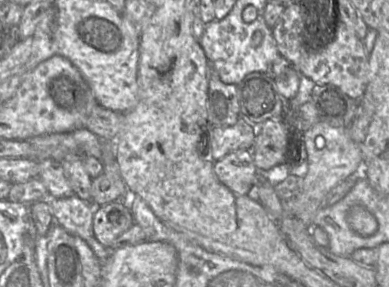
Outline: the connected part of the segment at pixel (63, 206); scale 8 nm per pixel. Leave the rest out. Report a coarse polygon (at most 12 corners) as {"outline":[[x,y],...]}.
{"outline":[[74,194],[50,198],[54,223],[84,240],[103,264],[113,250],[94,236],[99,206]]}

